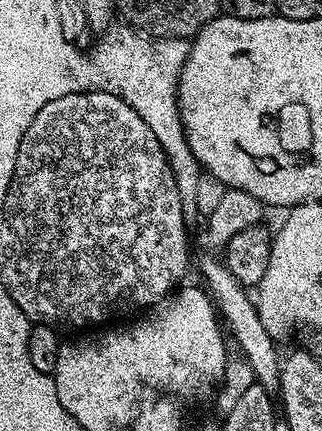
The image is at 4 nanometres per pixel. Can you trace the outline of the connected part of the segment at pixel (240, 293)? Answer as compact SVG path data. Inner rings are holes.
M207 257L201 263L201 271L208 285L206 288L221 314L222 320L227 324L230 336L232 333L242 353L247 356L247 361L255 373L254 380L267 393L276 394L280 385L281 355L277 353L276 340L269 335L265 325L261 323L256 302L252 296L250 299L247 295L248 290L232 275L224 262Z

